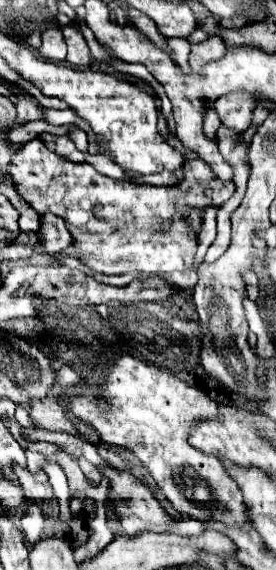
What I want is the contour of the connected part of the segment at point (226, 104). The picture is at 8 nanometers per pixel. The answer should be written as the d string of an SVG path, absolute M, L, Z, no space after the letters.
M226 94L214 102L220 124L232 128L236 134L244 134L244 130L250 126L254 106L256 102L248 94Z

